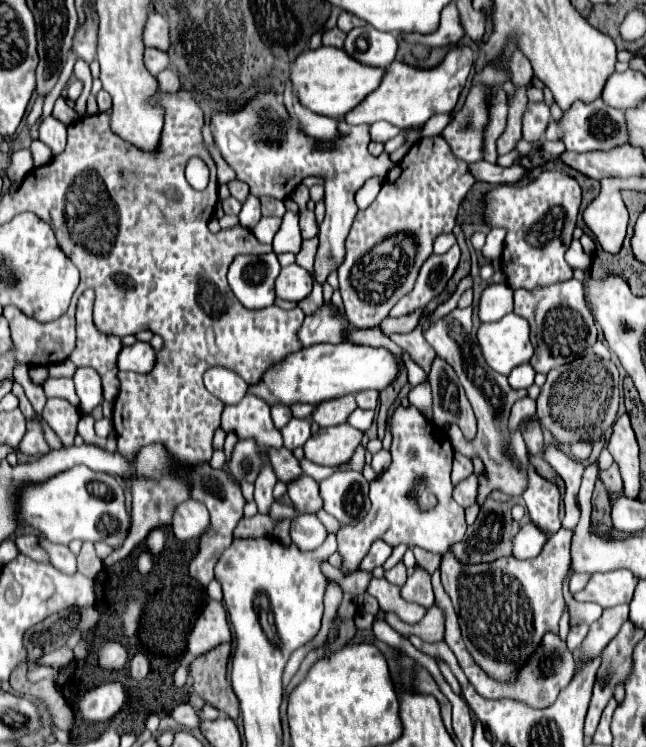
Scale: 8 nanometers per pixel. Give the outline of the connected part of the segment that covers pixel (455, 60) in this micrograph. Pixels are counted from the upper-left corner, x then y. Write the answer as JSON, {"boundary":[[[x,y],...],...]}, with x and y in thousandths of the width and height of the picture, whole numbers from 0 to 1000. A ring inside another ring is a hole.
{"boundary":[[[706,59],[697,62],[690,78],[672,91],[644,91],[628,83],[607,83],[591,112],[557,142],[539,150],[533,161],[539,166],[579,166],[585,161],[598,161],[616,171],[659,166],[672,153],[703,147],[731,96],[734,80],[735,71],[728,63]]]}

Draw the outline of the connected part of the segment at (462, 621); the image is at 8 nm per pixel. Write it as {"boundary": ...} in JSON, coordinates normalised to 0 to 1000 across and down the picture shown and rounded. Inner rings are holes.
{"boundary":[[[867,707],[861,715],[848,720],[839,739],[824,750],[799,750],[796,744],[783,744],[765,750],[762,755],[712,755],[700,736],[684,744],[684,784],[700,801],[703,817],[709,822],[709,835],[721,859],[724,873],[762,908],[783,913],[796,908],[796,900],[811,889],[817,876],[830,870],[839,851],[851,846],[864,846],[864,833],[873,817],[873,798],[870,798],[870,779],[879,766],[882,755],[882,726],[885,710]]]}

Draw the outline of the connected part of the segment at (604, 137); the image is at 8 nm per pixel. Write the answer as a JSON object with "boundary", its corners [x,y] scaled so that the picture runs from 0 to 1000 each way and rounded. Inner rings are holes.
{"boundary":[[[923,134],[916,139],[892,137],[885,145],[870,155],[867,166],[851,163],[845,174],[848,187],[870,187],[876,201],[885,203],[916,203],[916,201],[947,201],[954,195],[972,193],[972,171],[966,171],[966,150],[935,139],[935,134]]]}

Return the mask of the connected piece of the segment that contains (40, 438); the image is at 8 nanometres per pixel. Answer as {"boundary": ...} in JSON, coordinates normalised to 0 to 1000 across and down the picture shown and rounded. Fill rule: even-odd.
{"boundary":[[[62,560],[56,562],[43,562],[43,573],[40,581],[28,597],[28,602],[40,610],[56,610],[56,608],[74,608],[77,597],[68,586],[68,573],[62,568]]]}

